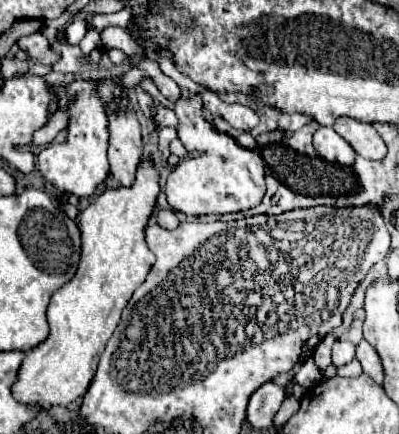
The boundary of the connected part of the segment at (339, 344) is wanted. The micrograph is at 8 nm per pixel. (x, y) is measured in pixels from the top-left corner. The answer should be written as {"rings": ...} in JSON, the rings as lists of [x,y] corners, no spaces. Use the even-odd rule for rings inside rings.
{"rings":[[[337,340],[333,344],[333,354],[331,356],[333,356],[333,366],[341,368],[343,364],[347,364],[355,358],[355,344],[345,342],[345,340]]]}

